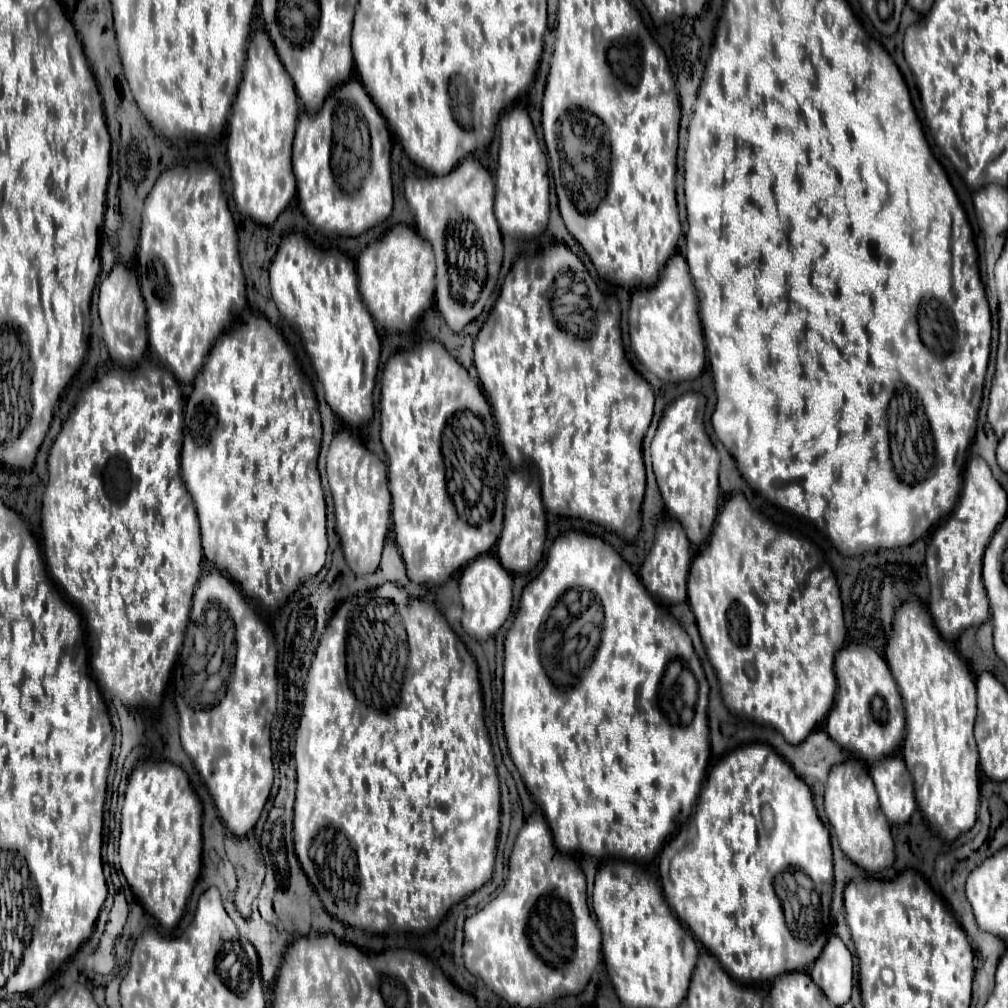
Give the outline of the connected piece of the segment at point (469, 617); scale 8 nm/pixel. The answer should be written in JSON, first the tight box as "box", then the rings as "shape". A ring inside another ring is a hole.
{"box":[459,555,511,639],"shape":[[[481,555],[465,567],[459,579],[459,593],[463,603],[463,629],[475,639],[493,637],[511,613],[511,573],[505,573],[493,555]]]}

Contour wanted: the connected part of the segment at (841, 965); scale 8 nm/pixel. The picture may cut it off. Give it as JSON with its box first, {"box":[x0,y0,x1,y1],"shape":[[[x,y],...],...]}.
{"box":[809,935,853,1007],"shape":[[[837,935],[829,937],[821,957],[817,957],[809,969],[809,975],[835,1007],[849,1001],[853,987],[853,955]]]}

